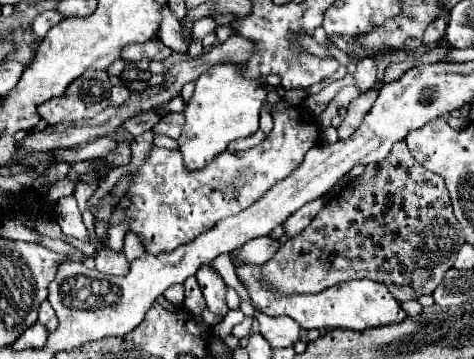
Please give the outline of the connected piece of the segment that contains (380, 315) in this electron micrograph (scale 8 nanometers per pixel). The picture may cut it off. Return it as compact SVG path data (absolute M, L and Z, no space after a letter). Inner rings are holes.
M240 265L236 267L238 279L242 279L248 285L250 299L260 307L262 313L278 317L278 315L288 315L292 317L302 329L324 329L324 327L334 327L334 329L354 329L354 331L364 331L368 327L380 327L380 325L392 325L392 323L402 323L408 315L402 309L402 305L396 303L396 299L390 295L388 287L370 279L354 279L346 283L338 283L334 287L328 287L326 291L314 293L314 295L288 295L288 297L276 297L272 291L260 287L260 267L252 265Z

